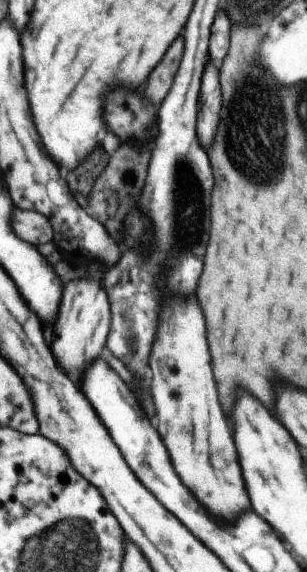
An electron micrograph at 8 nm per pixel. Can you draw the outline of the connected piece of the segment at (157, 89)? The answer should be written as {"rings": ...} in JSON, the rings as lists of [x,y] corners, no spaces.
{"rings":[[[179,35],[171,47],[167,49],[165,57],[161,59],[161,63],[151,71],[149,75],[149,81],[147,81],[147,95],[155,101],[155,103],[161,103],[167,95],[167,91],[171,89],[171,83],[173,83],[173,77],[179,69],[179,63],[181,63],[181,57],[183,57],[183,37]]]}

